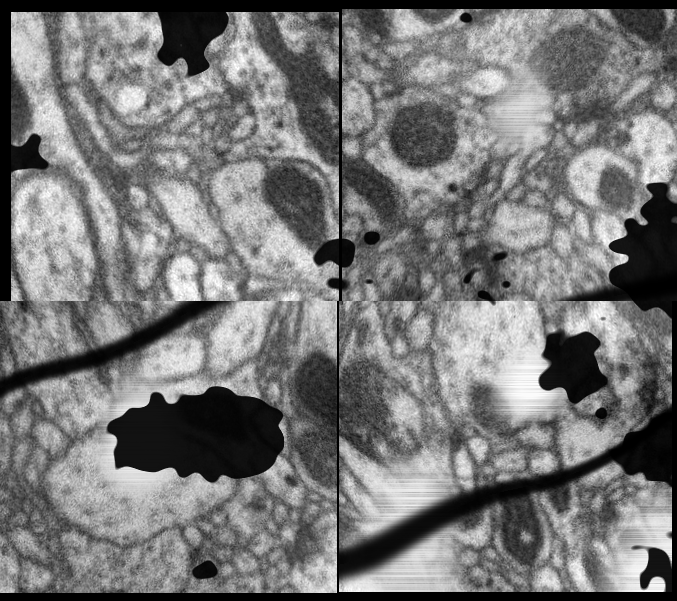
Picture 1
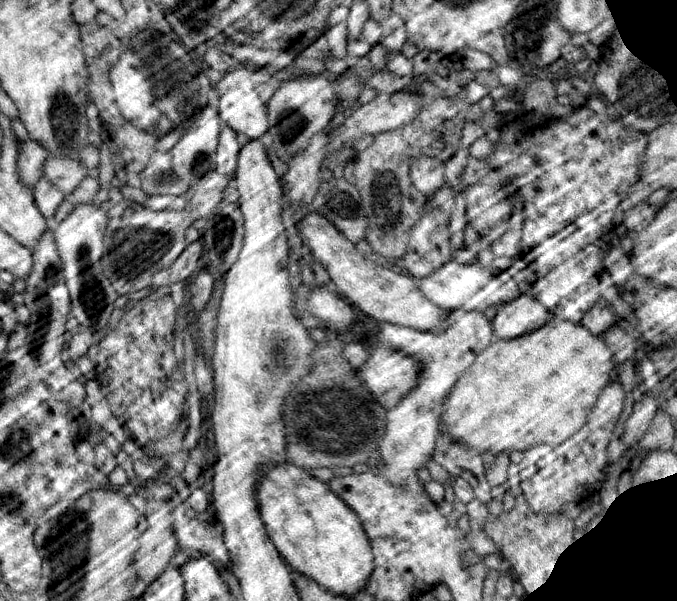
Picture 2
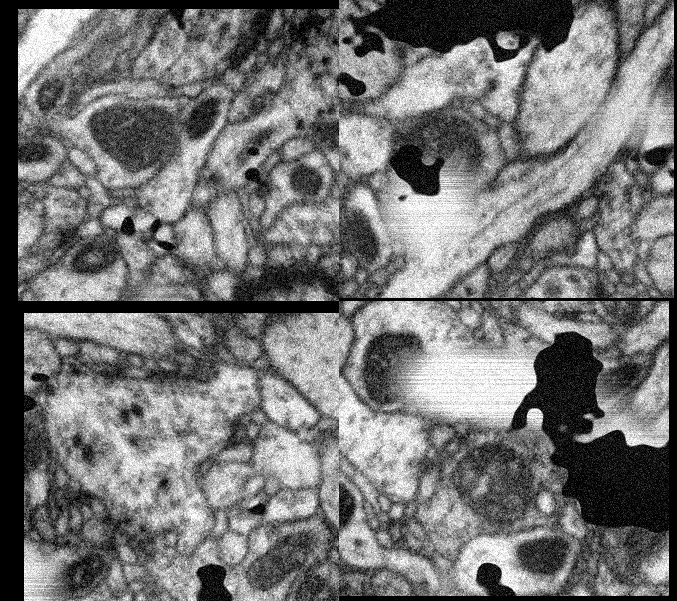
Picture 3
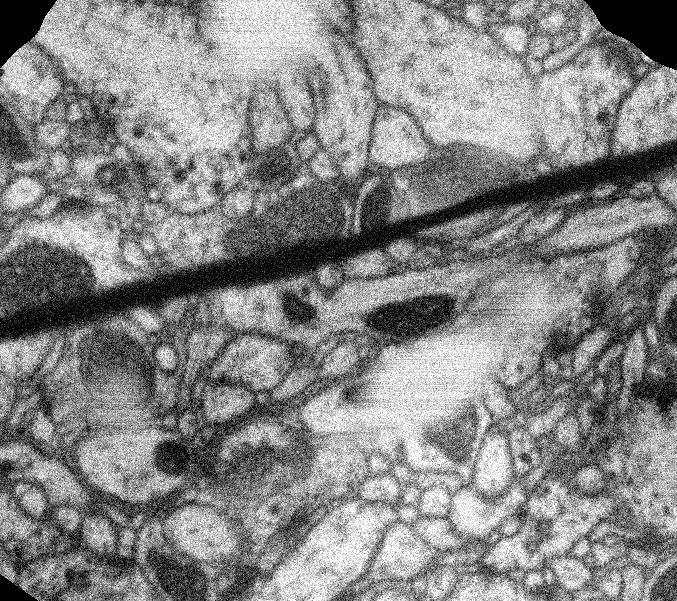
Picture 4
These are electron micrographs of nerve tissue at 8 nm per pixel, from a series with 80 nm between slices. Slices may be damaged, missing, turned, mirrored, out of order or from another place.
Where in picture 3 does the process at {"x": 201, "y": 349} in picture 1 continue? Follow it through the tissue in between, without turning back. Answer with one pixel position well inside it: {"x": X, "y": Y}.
{"x": 280, "y": 456}

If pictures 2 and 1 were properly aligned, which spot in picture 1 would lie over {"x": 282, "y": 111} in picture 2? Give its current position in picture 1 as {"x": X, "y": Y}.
{"x": 624, "y": 173}

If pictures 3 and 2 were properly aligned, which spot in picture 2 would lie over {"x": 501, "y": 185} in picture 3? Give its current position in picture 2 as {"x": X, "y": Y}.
{"x": 267, "y": 447}

